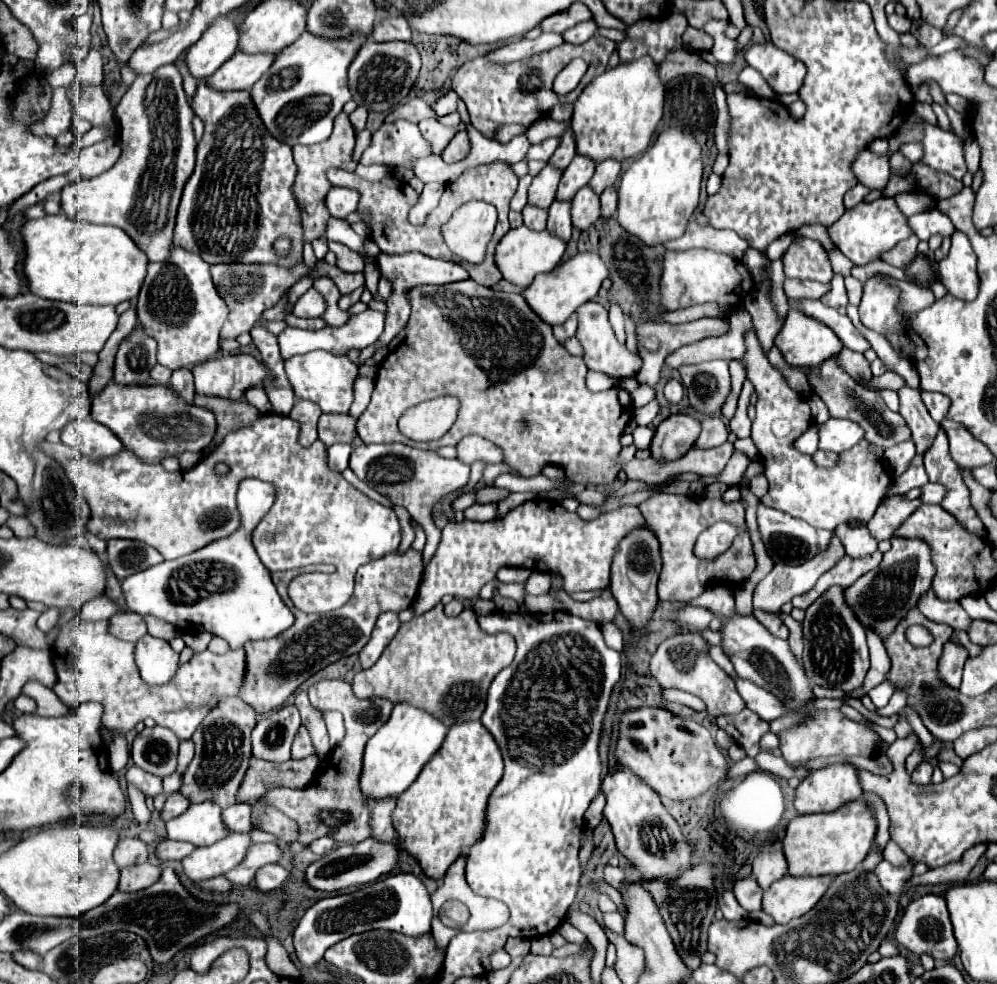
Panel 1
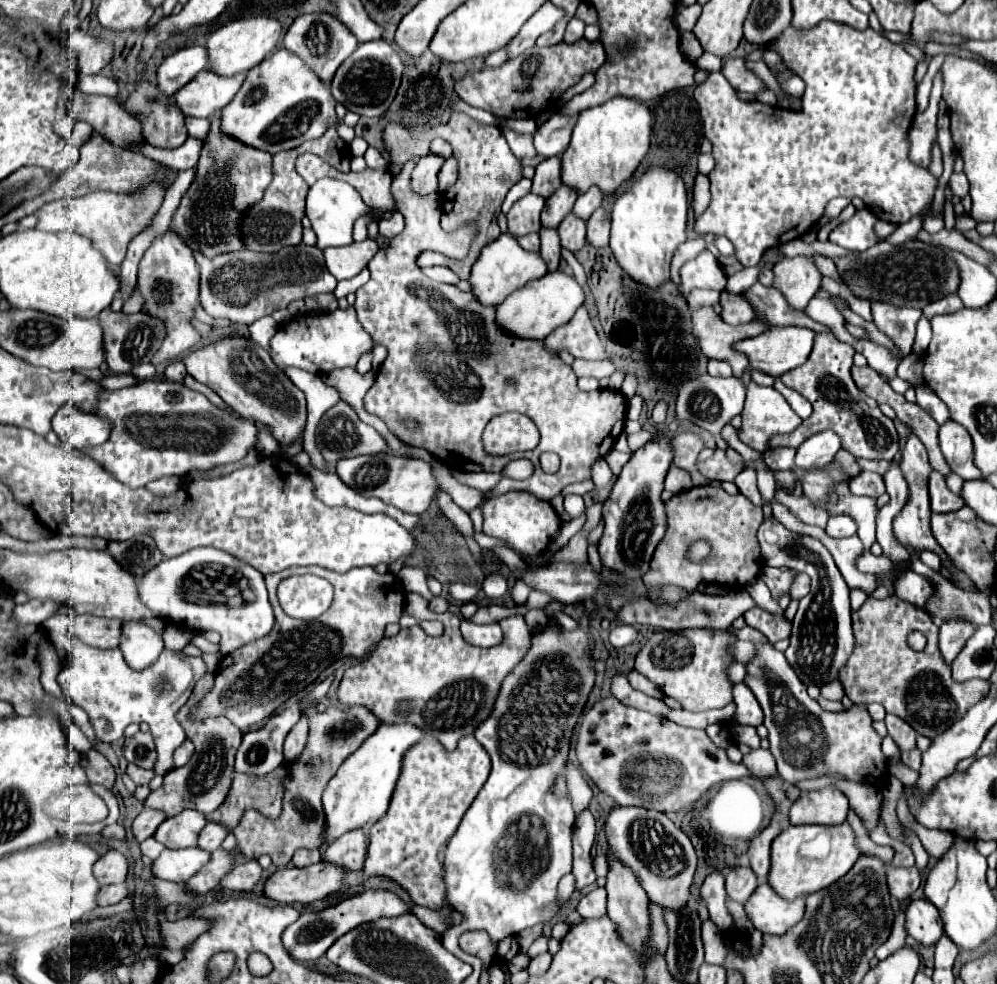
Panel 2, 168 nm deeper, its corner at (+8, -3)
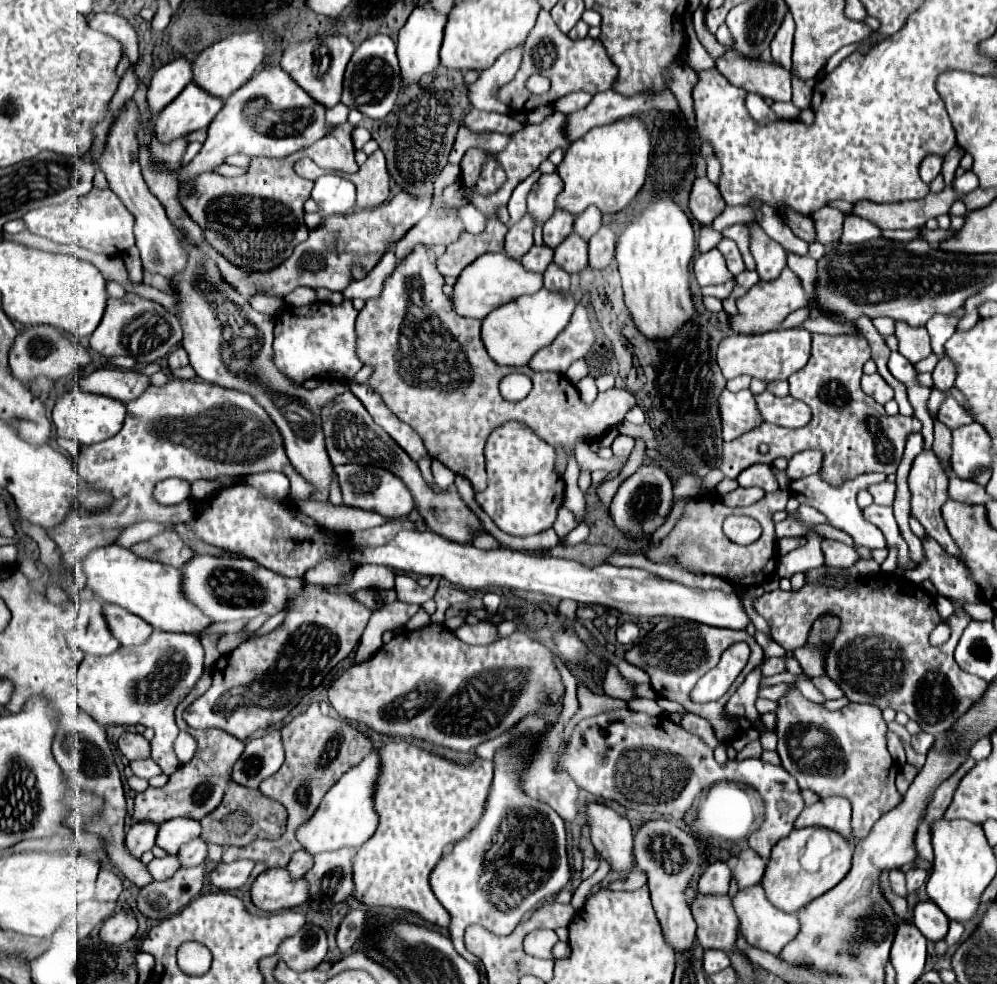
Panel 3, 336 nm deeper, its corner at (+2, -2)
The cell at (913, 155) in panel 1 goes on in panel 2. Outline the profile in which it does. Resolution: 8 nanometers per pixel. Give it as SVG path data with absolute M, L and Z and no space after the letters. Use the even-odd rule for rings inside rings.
M937 73L933 79L933 91L931 91L929 107L921 115L915 115L913 127L909 131L909 143L911 143L909 161L919 165L919 167L929 165L931 145L933 145L933 139L937 139L937 125L935 123L937 123L939 101L941 101L941 73Z

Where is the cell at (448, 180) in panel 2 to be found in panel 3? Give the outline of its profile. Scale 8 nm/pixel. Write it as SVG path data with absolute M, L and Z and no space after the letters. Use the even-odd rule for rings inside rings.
M471 204L460 208L458 210L459 217L463 221L463 224L466 228L466 231L478 234L483 231L486 226L487 219L484 215L482 215L475 207ZM477 214L481 214L485 220L483 220L483 224L481 222L477 222Z

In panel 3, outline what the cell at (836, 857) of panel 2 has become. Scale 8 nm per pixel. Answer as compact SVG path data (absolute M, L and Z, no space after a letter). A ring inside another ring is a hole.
M801 828L779 840L773 846L765 874L761 878L761 886L773 906L787 914L795 914L805 904L837 886L837 882L841 882L851 868L853 848L847 844L849 842L841 834L827 828Z

